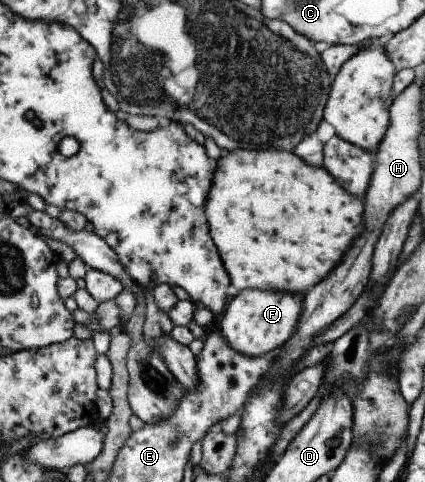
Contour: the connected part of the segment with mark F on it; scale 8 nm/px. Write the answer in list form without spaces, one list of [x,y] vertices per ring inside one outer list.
[[[245,289],[230,298],[220,322],[223,338],[239,354],[260,357],[280,348],[294,333],[301,310],[302,296],[279,291]]]

